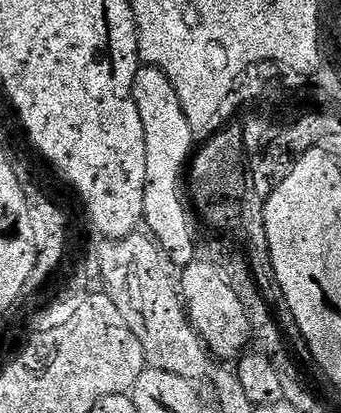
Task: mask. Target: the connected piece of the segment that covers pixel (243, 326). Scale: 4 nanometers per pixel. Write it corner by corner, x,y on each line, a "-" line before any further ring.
193,259
183,266
181,273
184,274
178,277
178,288
196,336
204,340
205,345
217,358
235,358
241,354
246,347
244,343
250,339
248,316
242,307
242,299
234,295
233,289
218,276
214,267
210,267
210,263

